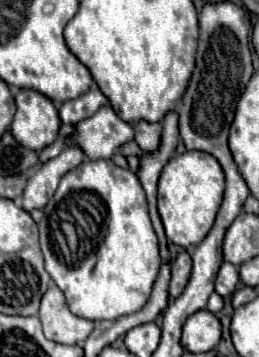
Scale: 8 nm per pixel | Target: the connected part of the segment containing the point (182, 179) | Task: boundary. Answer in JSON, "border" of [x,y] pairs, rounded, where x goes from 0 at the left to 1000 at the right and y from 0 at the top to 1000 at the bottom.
{"border":[[[710,426],[672,437],[625,476],[610,510],[610,594],[664,683],[757,689],[811,650],[834,594],[857,571],[865,482],[842,448],[803,426]]]}

